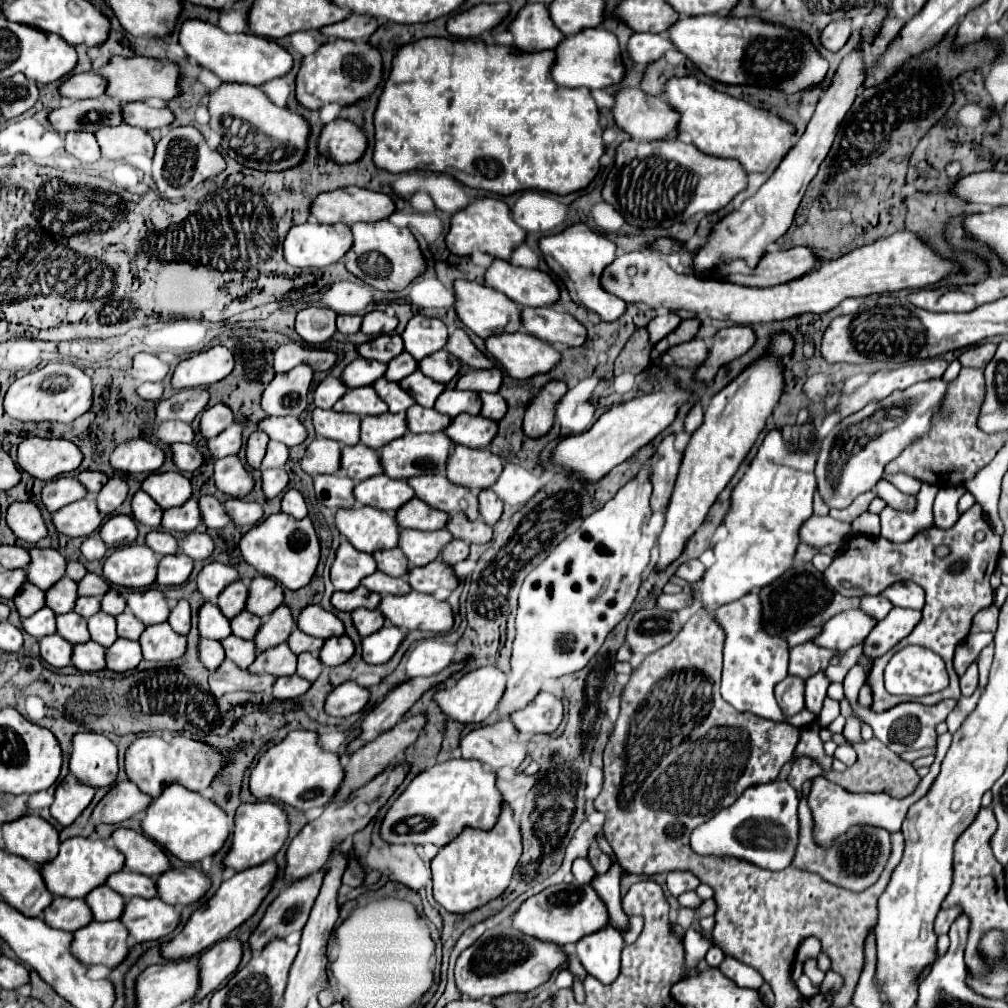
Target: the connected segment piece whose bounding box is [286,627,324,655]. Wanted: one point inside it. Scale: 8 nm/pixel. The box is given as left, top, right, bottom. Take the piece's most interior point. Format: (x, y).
(299, 642)

